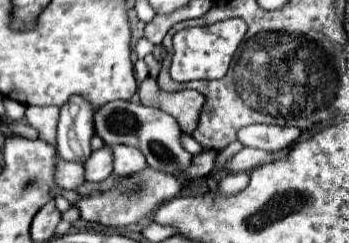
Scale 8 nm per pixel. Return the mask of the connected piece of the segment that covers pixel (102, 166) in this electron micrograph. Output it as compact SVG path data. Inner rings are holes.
M102 146L100 150L90 154L90 162L84 166L86 180L88 182L102 182L106 180L114 170L114 154L110 146Z

